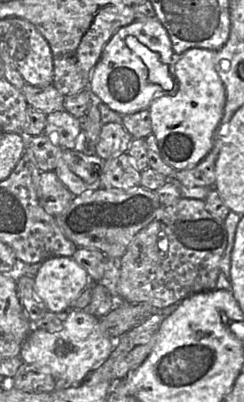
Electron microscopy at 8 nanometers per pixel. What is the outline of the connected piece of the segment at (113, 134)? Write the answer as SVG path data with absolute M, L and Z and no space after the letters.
M121 122L103 124L96 146L96 154L107 160L127 153L132 139L131 134Z

